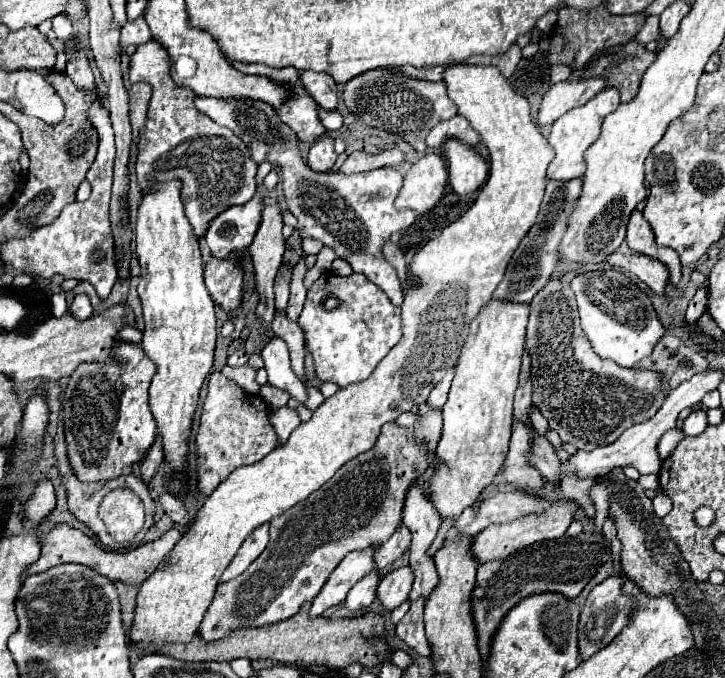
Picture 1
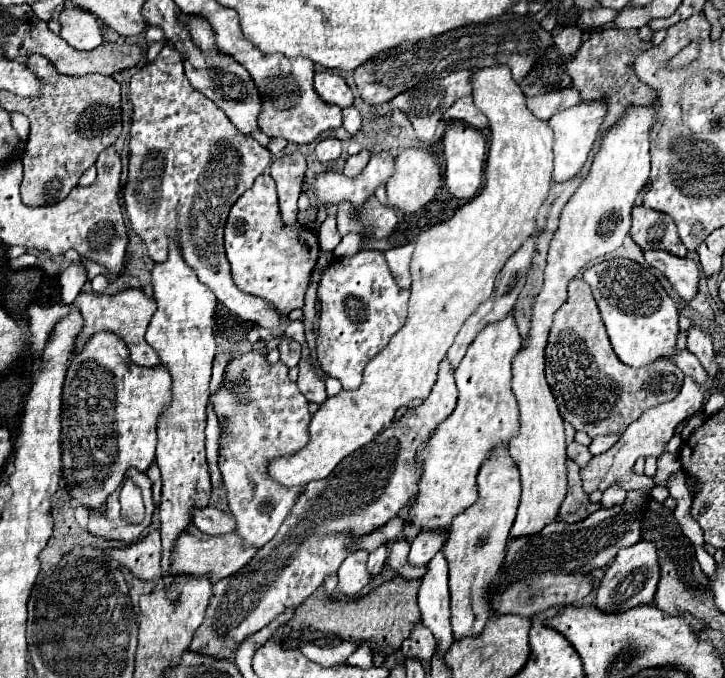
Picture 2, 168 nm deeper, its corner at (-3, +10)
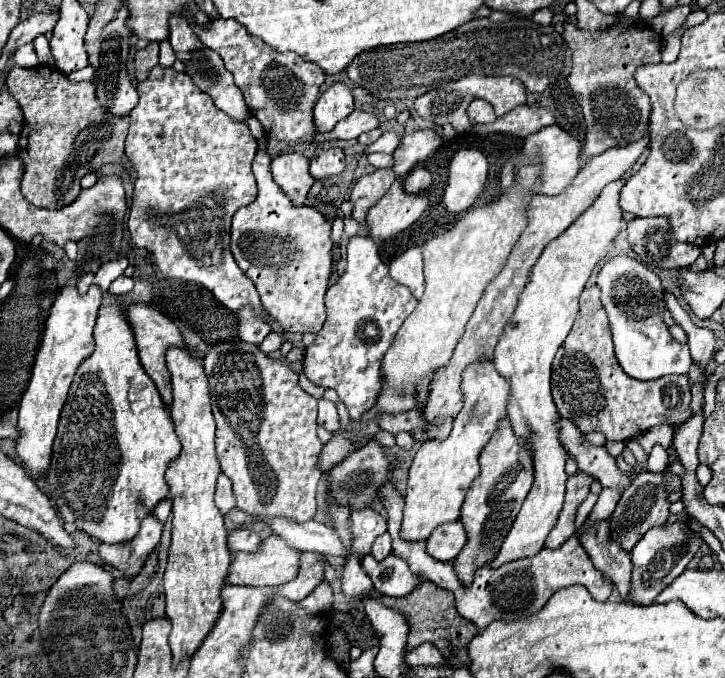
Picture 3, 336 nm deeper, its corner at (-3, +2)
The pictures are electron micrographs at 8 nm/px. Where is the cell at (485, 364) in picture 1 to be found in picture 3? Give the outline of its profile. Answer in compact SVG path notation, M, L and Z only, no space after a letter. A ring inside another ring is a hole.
M479 359L465 367L461 379L463 409L453 419L453 429L447 439L425 441L409 469L401 537L407 541L425 541L439 525L459 519L459 507L465 493L471 489L479 471L479 453L495 433L501 417L507 415L511 385L493 369L491 359Z

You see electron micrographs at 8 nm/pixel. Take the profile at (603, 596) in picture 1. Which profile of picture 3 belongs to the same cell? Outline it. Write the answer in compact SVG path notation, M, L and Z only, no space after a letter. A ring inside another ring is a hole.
M673 521L665 527L655 527L643 535L643 539L631 549L631 561L633 561L633 577L631 577L631 589L627 593L629 601L633 605L649 605L655 601L655 597L669 585L669 581L675 581L685 569L687 563L693 559L693 555L699 551L703 539L693 533L685 523Z

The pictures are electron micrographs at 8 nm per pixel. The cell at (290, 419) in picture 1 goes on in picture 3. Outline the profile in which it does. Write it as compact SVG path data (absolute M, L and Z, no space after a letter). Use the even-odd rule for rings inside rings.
M219 343L213 345L207 353L205 353L205 371L209 375L209 387L211 387L211 403L213 403L213 417L217 423L217 433L215 433L215 453L217 453L217 461L221 463L221 471L233 481L233 495L235 495L235 507L245 511L245 513L253 513L255 517L289 517L293 521L309 521L313 519L315 511L317 511L317 485L321 481L321 471L317 469L317 455L321 451L321 441L317 437L317 399L313 399L311 395L307 395L297 379L297 371L291 369L283 359L271 359L265 353L261 353L257 349L257 345L251 343Z

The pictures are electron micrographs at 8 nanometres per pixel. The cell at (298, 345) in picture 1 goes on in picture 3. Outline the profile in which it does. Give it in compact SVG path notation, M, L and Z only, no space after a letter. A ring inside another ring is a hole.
M319 399L319 417L317 417L317 423L321 427L325 427L327 431L335 431L339 427L337 421L339 421L339 415L337 415L335 403L327 401L327 399Z

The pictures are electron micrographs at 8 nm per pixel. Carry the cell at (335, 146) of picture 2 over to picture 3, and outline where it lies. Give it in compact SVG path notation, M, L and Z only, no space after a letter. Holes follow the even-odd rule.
M331 147L323 151L319 157L311 159L311 175L315 179L327 179L333 175L341 175L345 171L345 155L341 149Z

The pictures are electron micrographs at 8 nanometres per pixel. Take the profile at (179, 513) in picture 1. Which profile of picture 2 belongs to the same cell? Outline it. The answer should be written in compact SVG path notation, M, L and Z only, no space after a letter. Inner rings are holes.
M215 507L197 509L193 513L193 525L207 535L223 535L223 533L233 533L237 529L235 517L227 511L219 511Z

